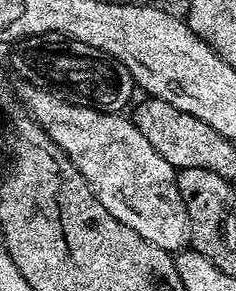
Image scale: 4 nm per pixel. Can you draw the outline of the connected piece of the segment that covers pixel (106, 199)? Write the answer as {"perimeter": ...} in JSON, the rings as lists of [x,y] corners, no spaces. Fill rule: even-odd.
{"perimeter":[[[22,84],[16,90],[16,97],[26,113],[40,124],[40,128],[44,128],[44,132],[48,132],[50,139],[70,157],[72,164],[76,164],[96,200],[100,200],[100,204],[104,204],[104,208],[108,208],[108,212],[112,212],[120,224],[128,224],[132,232],[140,232],[140,236],[144,236],[148,244],[156,244],[156,248],[177,252],[187,245],[190,225],[178,187],[178,170],[168,164],[168,160],[164,160],[164,156],[160,156],[152,144],[148,144],[140,128],[129,117],[121,113],[109,114],[93,106],[80,106],[51,90],[29,84]]]}

